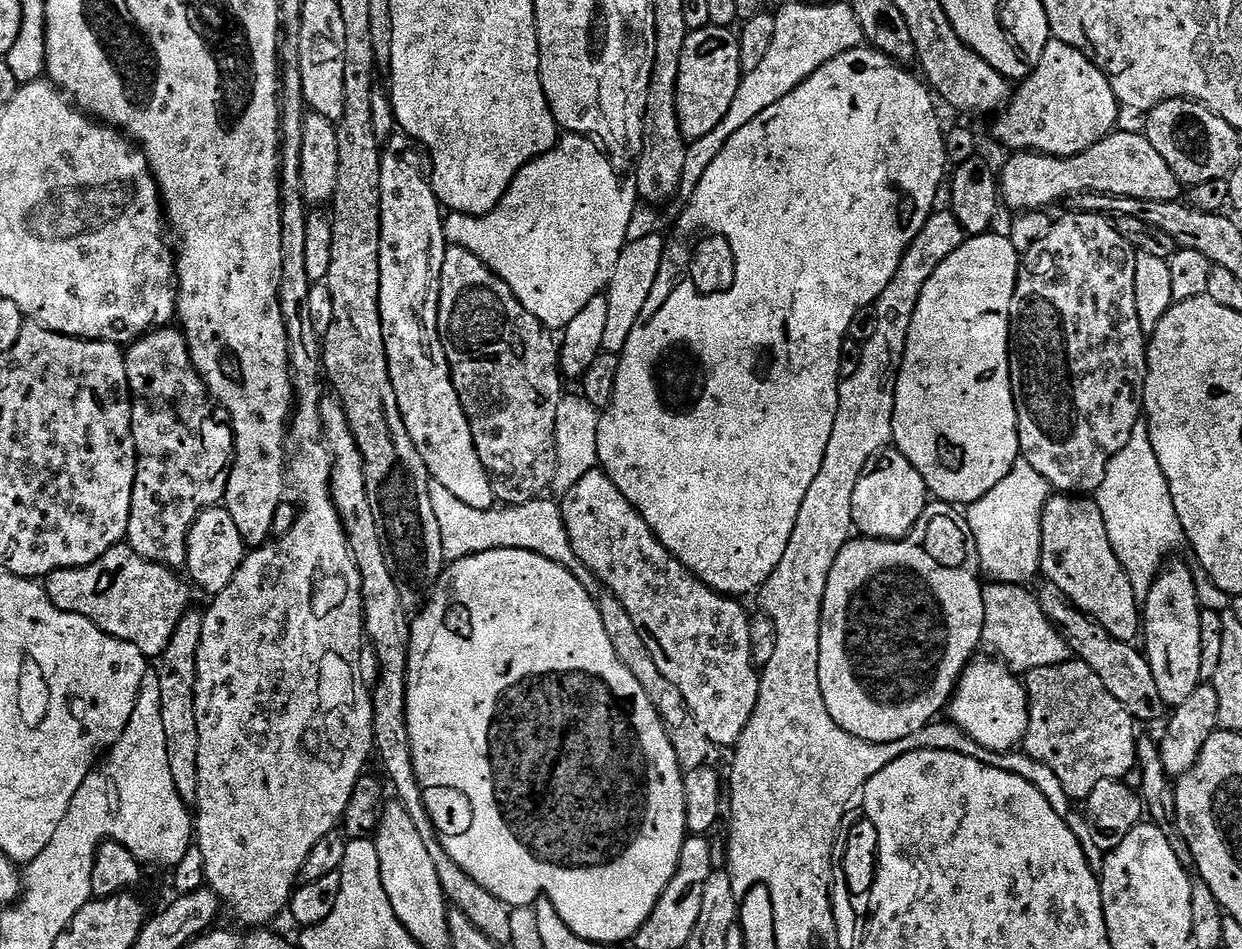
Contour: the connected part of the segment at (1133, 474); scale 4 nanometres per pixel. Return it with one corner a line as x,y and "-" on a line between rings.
1147,423
1134,426
1130,442
1109,462
1106,478
1094,493
1094,499
1102,510
1106,534
1110,534
1118,562
1130,578
1130,586
1137,597
1147,596
1160,569
1171,557
1168,555
1172,552
1172,528
1174,532
1176,524
1170,486
1166,474
1162,474
1162,466
1158,466
1158,458
1154,458

